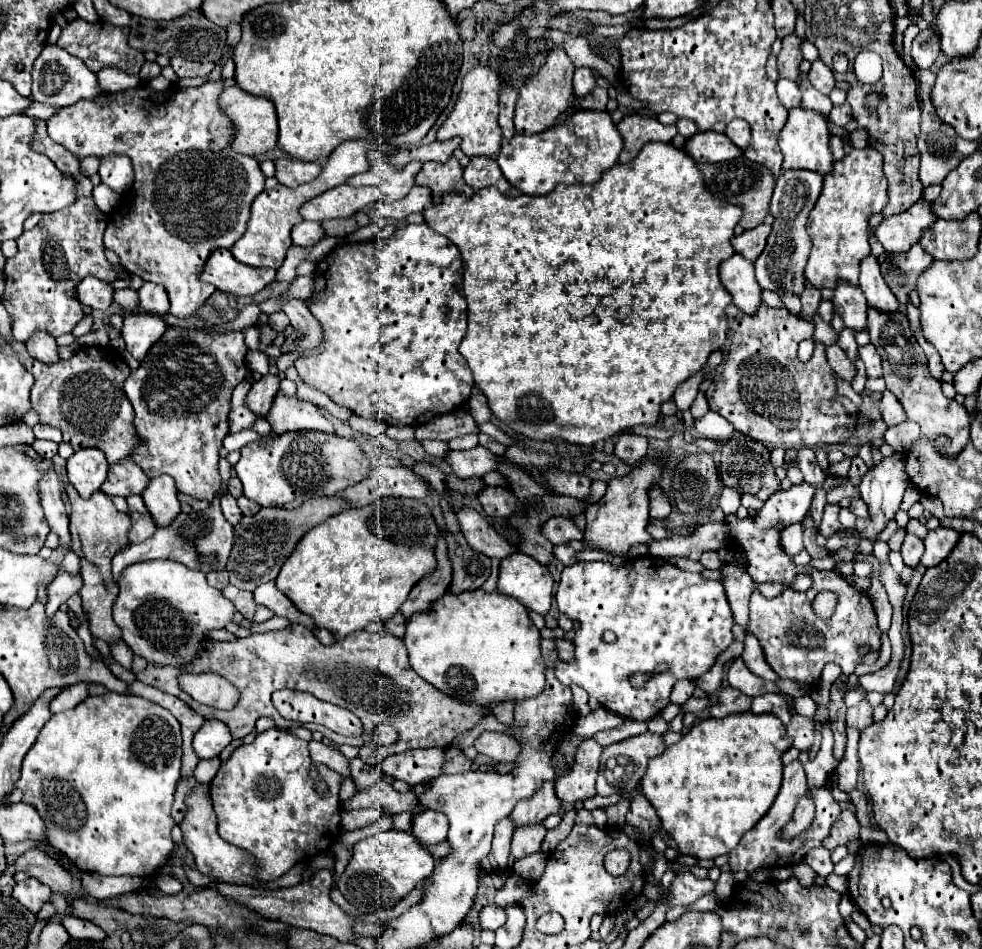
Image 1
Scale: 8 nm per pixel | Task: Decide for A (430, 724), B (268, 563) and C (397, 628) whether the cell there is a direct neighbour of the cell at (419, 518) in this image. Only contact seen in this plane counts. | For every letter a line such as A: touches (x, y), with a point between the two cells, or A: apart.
A: touches (350, 633)
B: touches (306, 534)
C: touches (391, 616)

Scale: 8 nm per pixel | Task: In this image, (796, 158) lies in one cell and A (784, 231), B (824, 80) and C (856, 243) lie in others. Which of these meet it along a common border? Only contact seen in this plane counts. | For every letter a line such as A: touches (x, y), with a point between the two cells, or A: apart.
A: touches (804, 169)
B: apart
C: touches (831, 169)

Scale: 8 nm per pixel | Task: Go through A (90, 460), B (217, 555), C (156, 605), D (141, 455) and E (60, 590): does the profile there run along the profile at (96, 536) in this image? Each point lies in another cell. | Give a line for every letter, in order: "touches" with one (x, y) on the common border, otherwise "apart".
A: touches (79, 493)
B: touches (111, 562)
C: touches (112, 612)
D: apart
E: touches (82, 582)

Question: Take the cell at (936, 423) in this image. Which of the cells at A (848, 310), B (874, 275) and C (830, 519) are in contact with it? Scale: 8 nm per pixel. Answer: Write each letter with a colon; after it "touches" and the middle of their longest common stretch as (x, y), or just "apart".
A: touches (866, 317)
B: touches (883, 312)
C: apart

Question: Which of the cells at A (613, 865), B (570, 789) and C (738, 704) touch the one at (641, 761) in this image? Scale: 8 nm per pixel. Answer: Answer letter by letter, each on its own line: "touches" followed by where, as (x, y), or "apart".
A: apart
B: touches (598, 768)
C: apart

